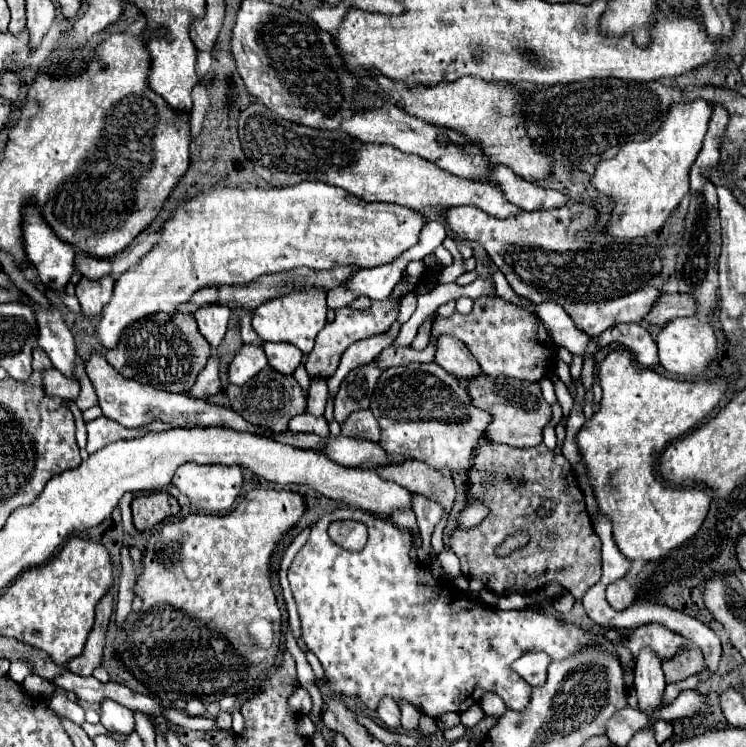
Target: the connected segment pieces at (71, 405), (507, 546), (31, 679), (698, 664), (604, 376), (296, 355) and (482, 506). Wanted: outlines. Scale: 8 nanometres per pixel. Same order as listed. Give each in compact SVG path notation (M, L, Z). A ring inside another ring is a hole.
M68 400L66 404L68 408L71 410L71 412L73 413L75 418L76 442L79 448L83 449L86 447L86 444L87 444L87 432L86 432L86 425L84 424L84 421L82 418L82 412L76 406L74 401Z
M514 534L514 536L510 536L500 548L498 548L498 556L506 556L506 554L510 554L512 550L516 550L516 548L520 548L520 546L524 546L528 542L528 536L526 534Z
M35 674L28 675L23 681L22 686L24 686L24 690L28 694L42 698L50 696L56 689L56 686L51 681Z
M686 648L680 650L674 658L666 658L666 662L662 662L662 670L666 676L666 682L680 682L686 680L692 674L698 674L706 668L704 662L704 654L700 648Z
M618 348L618 350L612 350L612 352L604 358L604 362L600 364L600 386L602 386L602 390L604 390L602 402L600 402L600 410L594 412L594 416L592 416L590 420L586 420L586 424L580 428L580 432L578 432L578 448L580 448L582 460L584 460L584 464L586 464L586 470L588 470L588 474L590 474L590 484L592 484L592 488L594 488L596 502L598 502L600 510L612 520L612 526L614 526L612 534L614 534L614 540L616 540L620 552L622 552L626 558L630 558L630 560L636 560L636 558L656 560L656 558L664 556L666 552L670 552L672 548L678 548L680 544L684 544L690 536L694 536L694 534L700 530L700 526L702 526L702 522L704 522L704 518L706 518L706 514L708 514L712 496L710 496L708 490L702 488L702 486L696 486L696 488L668 488L668 486L664 484L664 480L660 478L658 468L654 468L654 466L658 464L658 458L660 458L660 454L664 452L666 444L670 444L670 440L676 440L676 438L680 438L682 434L686 434L690 428L694 428L702 418L706 418L706 416L718 406L718 402L720 402L722 396L726 394L728 376L718 374L718 376L712 378L712 380L674 380L674 378L666 378L666 376L654 372L652 368L638 366L638 360L636 360L626 348Z
M264 342L262 348L268 356L268 364L282 374L292 374L302 362L302 352L288 342Z
M468 500L468 502L464 504L464 508L460 510L456 524L458 524L460 528L476 526L478 522L482 522L482 520L486 518L486 512L490 512L490 506L486 506L486 502L480 502L480 500Z

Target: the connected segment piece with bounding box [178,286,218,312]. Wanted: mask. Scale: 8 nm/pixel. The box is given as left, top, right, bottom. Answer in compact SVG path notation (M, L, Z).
M206 286L206 288L198 290L186 304L180 304L178 310L180 312L196 312L204 304L214 304L216 298L218 298L218 286Z

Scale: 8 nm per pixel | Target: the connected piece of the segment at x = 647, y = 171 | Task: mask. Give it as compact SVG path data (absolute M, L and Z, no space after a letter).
M706 100L676 102L666 112L664 122L662 122L660 130L654 132L654 136L648 136L648 138L638 140L638 142L624 144L614 158L602 160L596 166L596 172L594 172L594 178L592 178L594 186L600 192L614 198L612 220L606 228L606 232L612 238L632 240L632 238L640 238L640 236L646 236L646 234L662 228L662 224L666 222L670 212L680 204L680 200L688 192L688 184L690 184L688 174L690 174L690 168L694 164L694 158L698 156L698 150L702 148L702 142L704 142L704 136L706 136L706 130L708 130L708 122L710 122L710 114L712 114L712 106Z

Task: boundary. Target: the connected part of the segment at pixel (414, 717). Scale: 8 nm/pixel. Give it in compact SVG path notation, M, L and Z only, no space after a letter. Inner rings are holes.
M400 700L400 710L402 710L402 726L406 730L414 730L418 726L418 720L422 714L406 700Z

